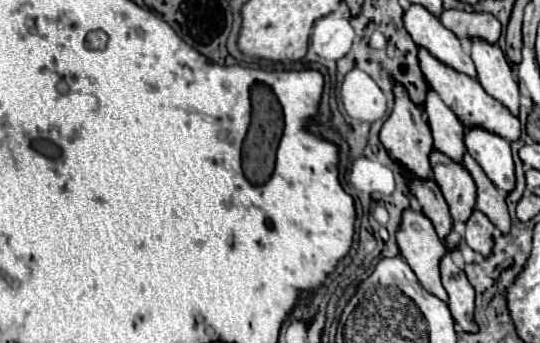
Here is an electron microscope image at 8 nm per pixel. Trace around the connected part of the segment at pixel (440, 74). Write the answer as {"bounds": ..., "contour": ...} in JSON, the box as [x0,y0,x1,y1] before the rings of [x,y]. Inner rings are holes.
{"bounds":[418,47,520,141],"contour":[[[418,47],[418,61],[420,61],[420,69],[428,81],[428,85],[440,93],[442,101],[458,115],[458,119],[466,125],[466,127],[484,127],[508,141],[516,141],[520,137],[520,121],[518,117],[514,117],[500,101],[496,101],[494,97],[490,97],[482,85],[478,85],[478,81],[470,75],[458,73],[456,69],[444,65],[440,59],[436,59],[426,47]]]}

